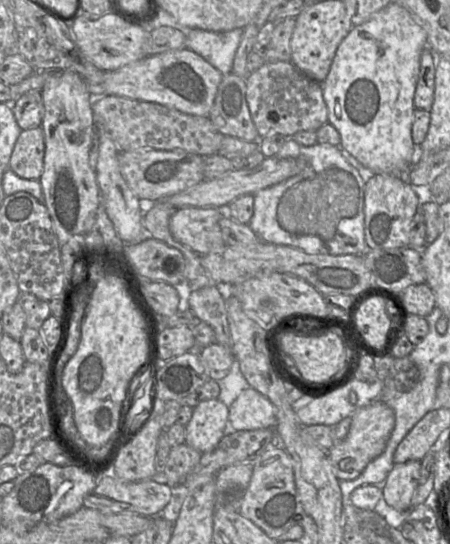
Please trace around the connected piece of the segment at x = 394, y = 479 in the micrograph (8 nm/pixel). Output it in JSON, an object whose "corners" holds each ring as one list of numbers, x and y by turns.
{"corners":[[420,461,394,464,382,484,384,502,399,512,407,512,412,507,412,498,419,485]]}

